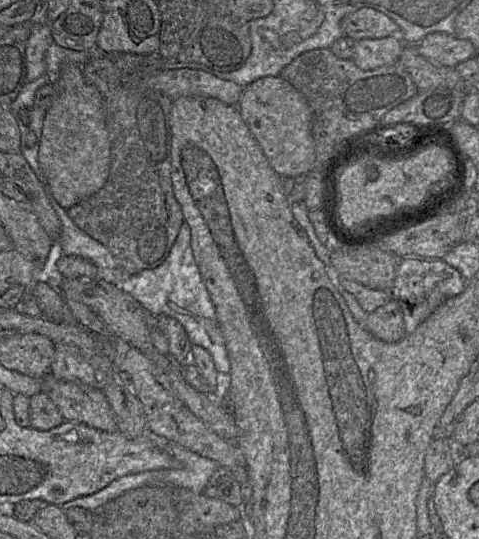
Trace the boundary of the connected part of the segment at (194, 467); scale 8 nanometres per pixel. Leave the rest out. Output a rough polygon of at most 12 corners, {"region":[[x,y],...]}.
{"region":[[153,439],[181,467],[119,477],[59,505],[94,512],[126,491],[174,485],[204,494],[218,463],[167,439]]}

